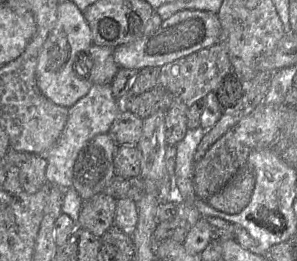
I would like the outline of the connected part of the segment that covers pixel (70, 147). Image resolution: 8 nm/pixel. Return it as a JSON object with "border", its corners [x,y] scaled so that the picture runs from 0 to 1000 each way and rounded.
{"border":[[[313,322],[296,360],[232,414],[229,456],[202,525],[148,590],[158,617],[158,705],[199,713],[215,728],[242,720],[246,640],[266,582],[320,521],[364,510],[377,471],[411,425],[411,387],[384,372],[374,322]]]}

